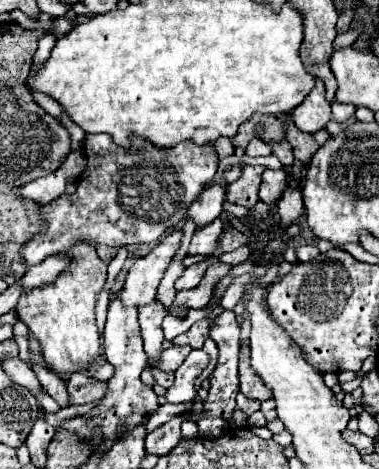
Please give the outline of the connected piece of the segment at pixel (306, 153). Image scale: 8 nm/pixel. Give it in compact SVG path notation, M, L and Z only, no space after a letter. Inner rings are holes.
M288 124L288 128L286 128L286 140L292 144L292 150L294 150L294 156L296 156L296 160L300 160L300 162L310 162L312 160L312 156L314 156L314 152L318 150L318 142L316 142L316 138L314 138L314 142L312 142L312 134L304 134L304 132L300 132L294 124Z

